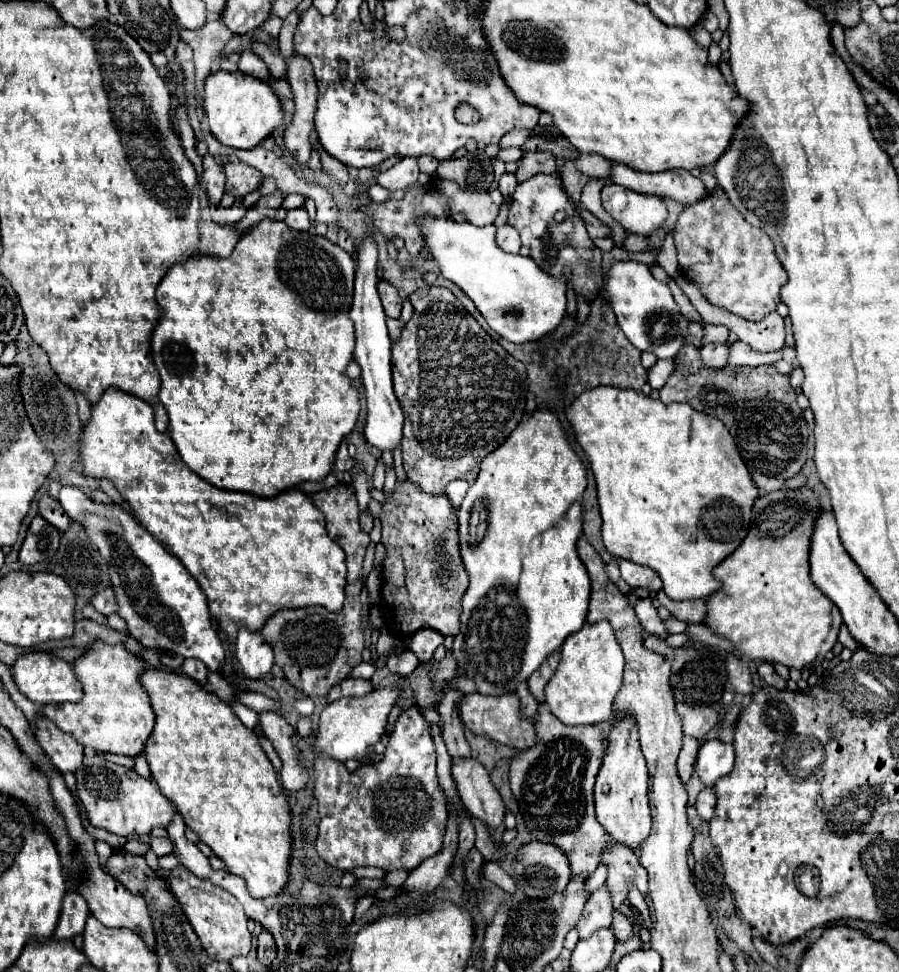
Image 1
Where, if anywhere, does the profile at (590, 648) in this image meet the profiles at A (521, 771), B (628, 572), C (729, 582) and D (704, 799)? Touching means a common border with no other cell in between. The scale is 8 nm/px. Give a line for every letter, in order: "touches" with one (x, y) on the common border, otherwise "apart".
A: touches (564, 722)
B: apart
C: apart
D: apart

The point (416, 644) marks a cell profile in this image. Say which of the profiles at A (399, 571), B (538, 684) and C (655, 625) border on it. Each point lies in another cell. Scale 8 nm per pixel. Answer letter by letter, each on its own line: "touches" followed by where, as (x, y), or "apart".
A: touches (425, 628)
B: apart
C: apart

